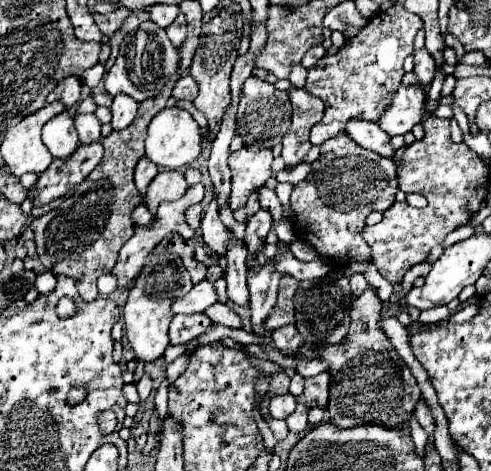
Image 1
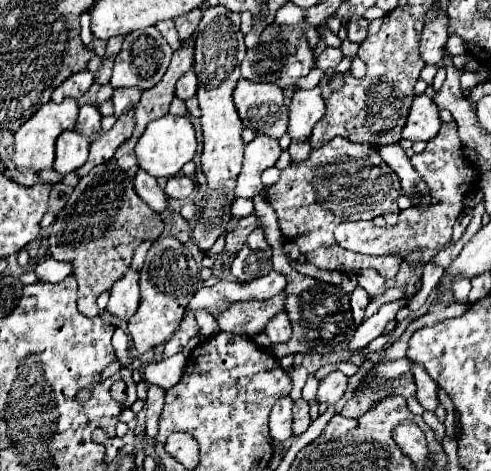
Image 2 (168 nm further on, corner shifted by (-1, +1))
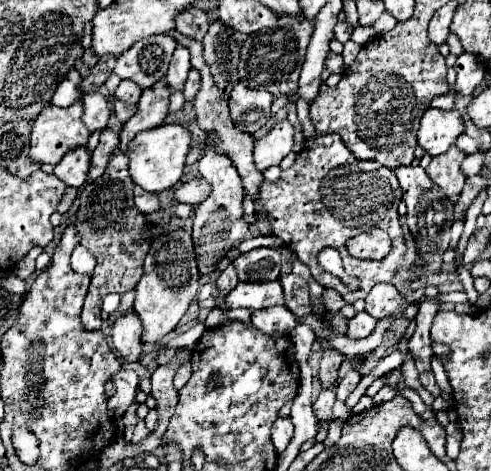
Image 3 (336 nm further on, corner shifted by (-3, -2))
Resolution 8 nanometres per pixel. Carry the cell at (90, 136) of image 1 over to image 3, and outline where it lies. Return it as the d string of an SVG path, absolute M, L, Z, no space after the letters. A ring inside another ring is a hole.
M92 92L92 94L86 94L86 96L82 98L82 102L84 102L82 122L86 124L86 128L88 128L90 132L102 130L102 128L108 124L108 118L110 118L110 114L112 114L108 100L106 100L100 92Z

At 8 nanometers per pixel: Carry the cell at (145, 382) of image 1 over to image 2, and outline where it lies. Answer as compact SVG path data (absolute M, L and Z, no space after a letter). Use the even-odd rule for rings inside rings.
M176 353L170 359L148 365L146 367L146 379L148 379L148 383L154 383L162 389L170 389L180 381L180 377L184 373L184 365L186 365L186 355Z

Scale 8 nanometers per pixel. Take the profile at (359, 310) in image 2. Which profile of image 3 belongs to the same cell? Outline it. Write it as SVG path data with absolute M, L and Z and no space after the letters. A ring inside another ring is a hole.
M362 310L348 322L348 336L366 338L374 330L374 326L376 326L376 318L372 318L366 310Z

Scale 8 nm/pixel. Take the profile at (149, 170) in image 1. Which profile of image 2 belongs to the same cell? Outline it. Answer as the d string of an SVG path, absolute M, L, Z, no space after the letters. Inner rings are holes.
M142 169L138 171L138 175L134 179L134 187L136 187L138 197L148 207L152 207L156 213L162 213L166 209L166 195L164 195L164 191L160 189L158 181L152 179L148 173L144 173Z

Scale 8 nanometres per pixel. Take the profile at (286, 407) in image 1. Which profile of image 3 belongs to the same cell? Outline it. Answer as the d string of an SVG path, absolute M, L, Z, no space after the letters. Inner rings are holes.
M278 416L276 422L272 424L272 444L274 444L278 454L288 446L290 438L292 438L292 420L290 420L290 416Z

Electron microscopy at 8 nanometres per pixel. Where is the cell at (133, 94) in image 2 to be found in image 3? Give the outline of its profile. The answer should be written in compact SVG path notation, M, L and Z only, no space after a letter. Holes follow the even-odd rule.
M122 80L120 86L116 88L116 94L114 94L114 96L116 96L118 100L122 100L122 102L136 104L138 98L140 98L140 94L142 94L142 90L140 90L138 86L134 86L134 82L130 82L130 80Z

